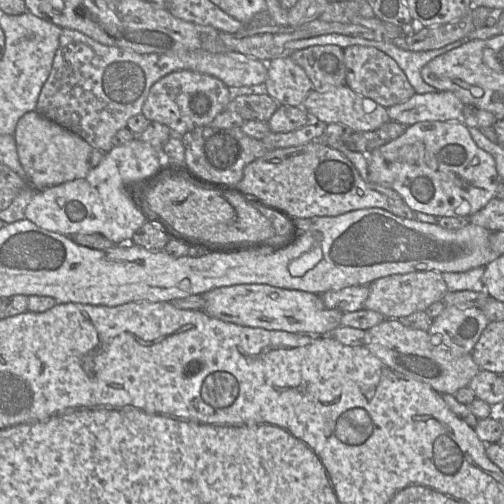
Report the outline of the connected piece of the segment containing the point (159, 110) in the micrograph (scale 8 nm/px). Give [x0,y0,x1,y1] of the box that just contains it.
[141,70,231,136]

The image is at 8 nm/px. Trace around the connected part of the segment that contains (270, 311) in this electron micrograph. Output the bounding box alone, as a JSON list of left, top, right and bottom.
[202,284,343,335]

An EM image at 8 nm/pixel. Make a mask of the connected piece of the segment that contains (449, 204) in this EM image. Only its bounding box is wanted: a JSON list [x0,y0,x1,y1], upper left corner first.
[367,121,499,218]

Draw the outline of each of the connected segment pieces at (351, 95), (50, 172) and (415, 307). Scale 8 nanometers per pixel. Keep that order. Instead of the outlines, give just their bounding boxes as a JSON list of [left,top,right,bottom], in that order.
[[302,85,390,131],[13,111,93,191],[364,271,448,319]]

